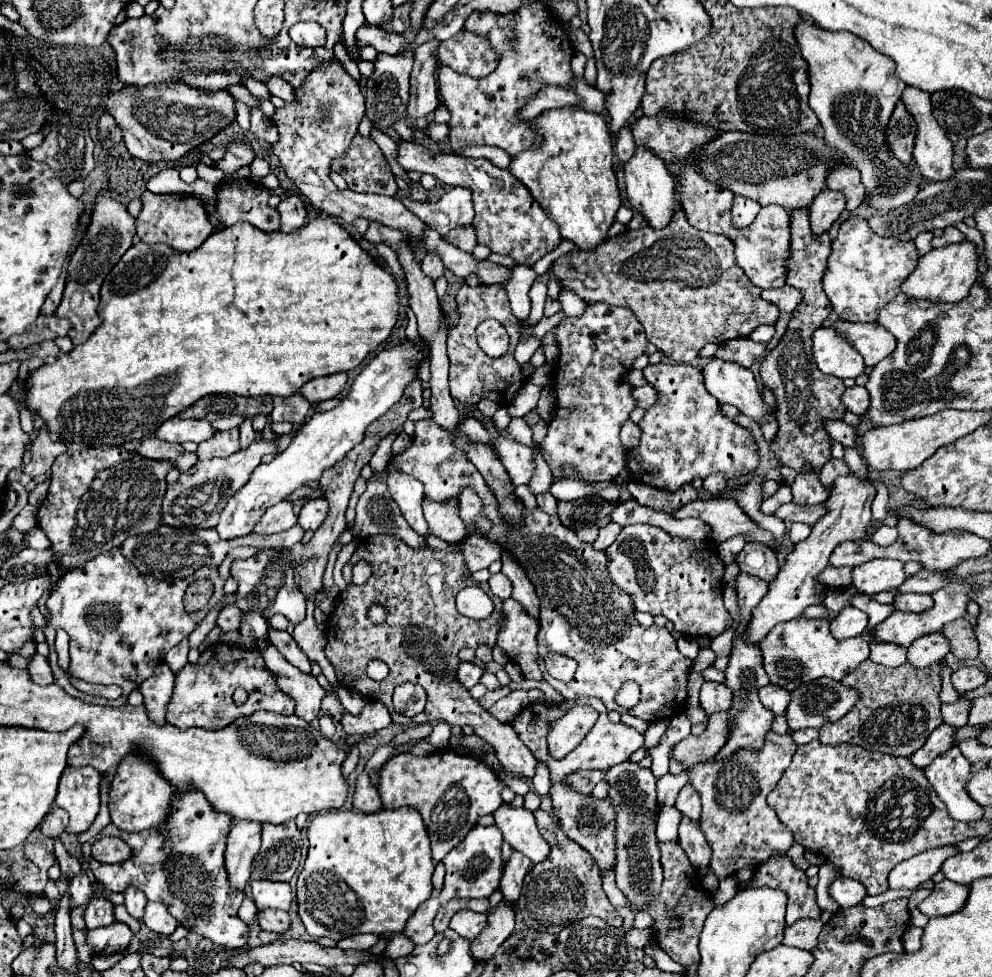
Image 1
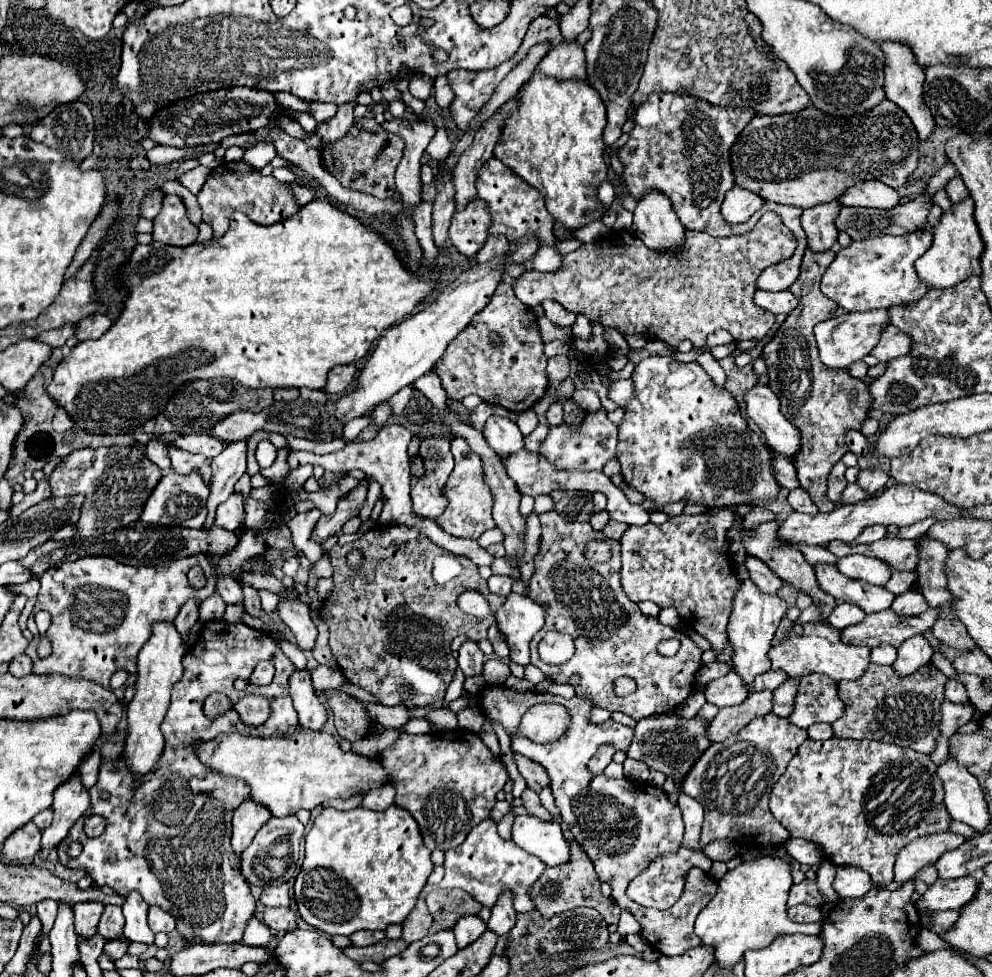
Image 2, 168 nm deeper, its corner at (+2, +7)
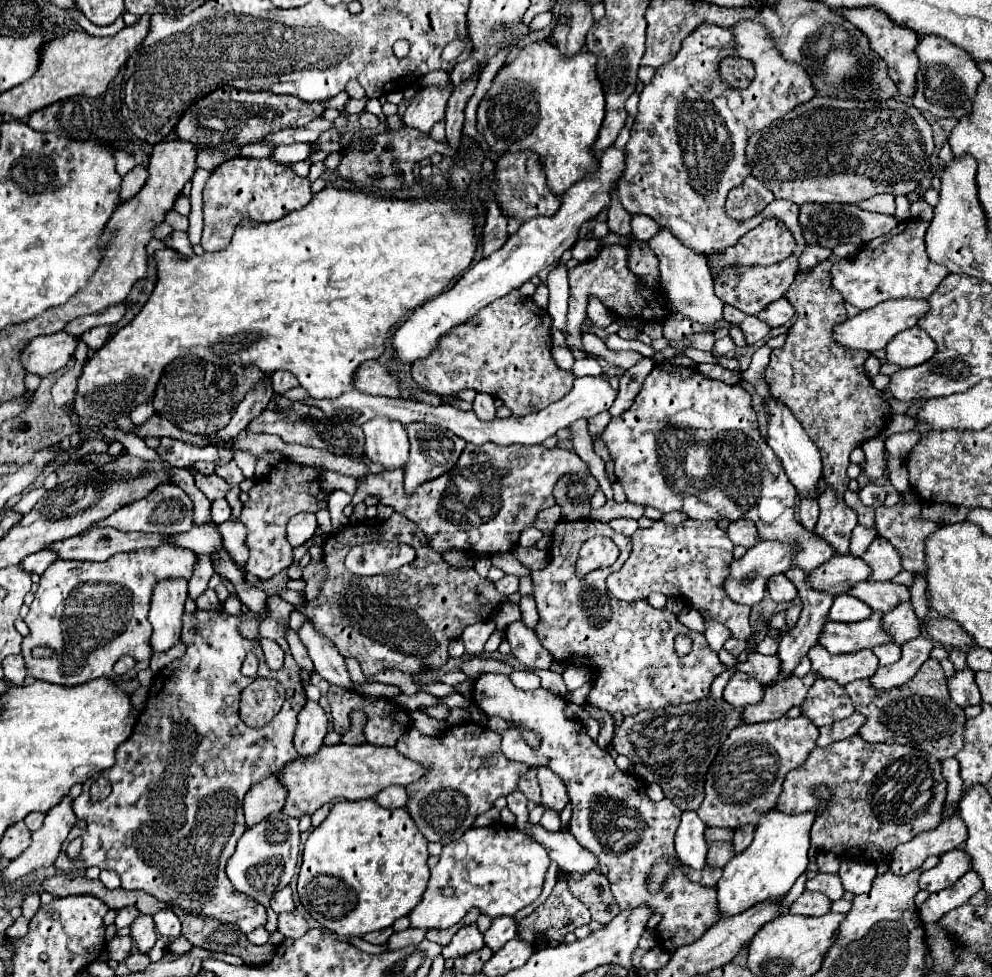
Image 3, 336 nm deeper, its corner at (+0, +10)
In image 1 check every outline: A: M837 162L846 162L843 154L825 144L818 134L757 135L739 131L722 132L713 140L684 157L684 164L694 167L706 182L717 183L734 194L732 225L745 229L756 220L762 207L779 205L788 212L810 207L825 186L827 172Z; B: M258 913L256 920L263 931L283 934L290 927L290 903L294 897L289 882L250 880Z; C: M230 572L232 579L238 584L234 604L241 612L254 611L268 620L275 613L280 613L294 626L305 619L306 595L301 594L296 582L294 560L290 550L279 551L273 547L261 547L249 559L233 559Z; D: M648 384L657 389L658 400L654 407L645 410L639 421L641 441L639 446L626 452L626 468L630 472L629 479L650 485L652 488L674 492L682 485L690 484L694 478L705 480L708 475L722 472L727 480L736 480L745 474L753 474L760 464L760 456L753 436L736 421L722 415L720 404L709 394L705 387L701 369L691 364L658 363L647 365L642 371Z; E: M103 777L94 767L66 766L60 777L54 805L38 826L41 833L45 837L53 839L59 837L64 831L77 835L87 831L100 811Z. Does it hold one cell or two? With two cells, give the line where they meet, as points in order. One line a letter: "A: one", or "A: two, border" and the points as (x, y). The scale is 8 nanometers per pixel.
A: two, border (734, 196), (747, 196), (756, 200), (762, 206)
B: two, border (258, 910), (271, 907), (280, 908), (288, 912)
C: one
D: one
E: two, border (54, 805), (60, 806), (68, 814), (66, 830)

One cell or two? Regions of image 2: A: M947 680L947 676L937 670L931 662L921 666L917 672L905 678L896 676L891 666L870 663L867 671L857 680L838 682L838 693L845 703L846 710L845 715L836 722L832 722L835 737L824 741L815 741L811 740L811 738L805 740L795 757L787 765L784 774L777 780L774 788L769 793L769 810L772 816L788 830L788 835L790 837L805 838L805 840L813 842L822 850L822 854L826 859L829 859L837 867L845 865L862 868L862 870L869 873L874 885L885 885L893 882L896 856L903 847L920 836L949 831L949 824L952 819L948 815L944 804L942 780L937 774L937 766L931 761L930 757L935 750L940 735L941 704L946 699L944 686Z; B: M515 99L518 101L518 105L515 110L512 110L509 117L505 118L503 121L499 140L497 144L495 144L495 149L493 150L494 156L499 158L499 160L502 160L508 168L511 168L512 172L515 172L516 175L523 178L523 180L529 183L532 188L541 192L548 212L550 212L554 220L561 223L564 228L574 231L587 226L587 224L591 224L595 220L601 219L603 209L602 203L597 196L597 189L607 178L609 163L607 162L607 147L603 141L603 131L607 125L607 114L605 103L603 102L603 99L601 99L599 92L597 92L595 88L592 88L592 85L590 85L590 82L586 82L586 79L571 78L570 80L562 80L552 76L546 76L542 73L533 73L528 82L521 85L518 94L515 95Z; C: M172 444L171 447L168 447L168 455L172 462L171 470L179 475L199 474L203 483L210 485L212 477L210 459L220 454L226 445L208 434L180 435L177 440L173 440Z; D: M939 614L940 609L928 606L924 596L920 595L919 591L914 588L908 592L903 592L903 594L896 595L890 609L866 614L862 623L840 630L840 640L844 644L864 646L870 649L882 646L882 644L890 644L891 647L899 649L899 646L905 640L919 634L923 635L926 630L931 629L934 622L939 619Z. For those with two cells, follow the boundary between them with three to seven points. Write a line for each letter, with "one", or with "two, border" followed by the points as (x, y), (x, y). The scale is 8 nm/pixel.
A: two, border (835, 737), (876, 739), (886, 743), (910, 747), (929, 755)
B: one
C: two, border (171, 446), (191, 453), (205, 455), (209, 459)
D: two, border (930, 607), (919, 615), (907, 617), (898, 615), (889, 609)

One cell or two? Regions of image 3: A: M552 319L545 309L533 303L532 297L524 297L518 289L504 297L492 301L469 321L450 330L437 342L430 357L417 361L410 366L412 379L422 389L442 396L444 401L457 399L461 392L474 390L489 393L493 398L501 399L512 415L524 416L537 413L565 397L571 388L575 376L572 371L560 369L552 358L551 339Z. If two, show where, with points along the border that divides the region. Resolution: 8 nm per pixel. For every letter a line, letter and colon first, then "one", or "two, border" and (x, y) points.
A: one

